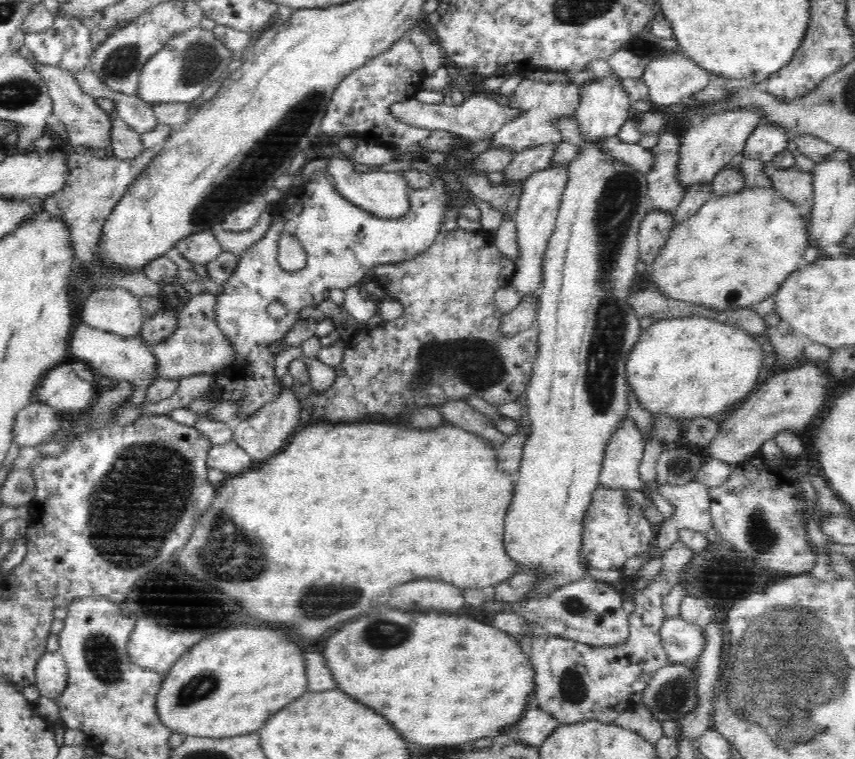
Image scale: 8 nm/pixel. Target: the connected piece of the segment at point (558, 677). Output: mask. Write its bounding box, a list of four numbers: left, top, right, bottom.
[527,540,694,725]

